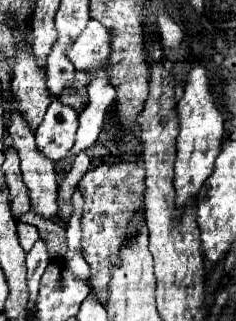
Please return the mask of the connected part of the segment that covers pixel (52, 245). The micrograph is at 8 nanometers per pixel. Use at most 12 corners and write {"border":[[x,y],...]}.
{"border":[[33,210],[21,214],[19,222],[37,226],[47,242],[51,258],[65,254],[65,228],[53,224]]}

